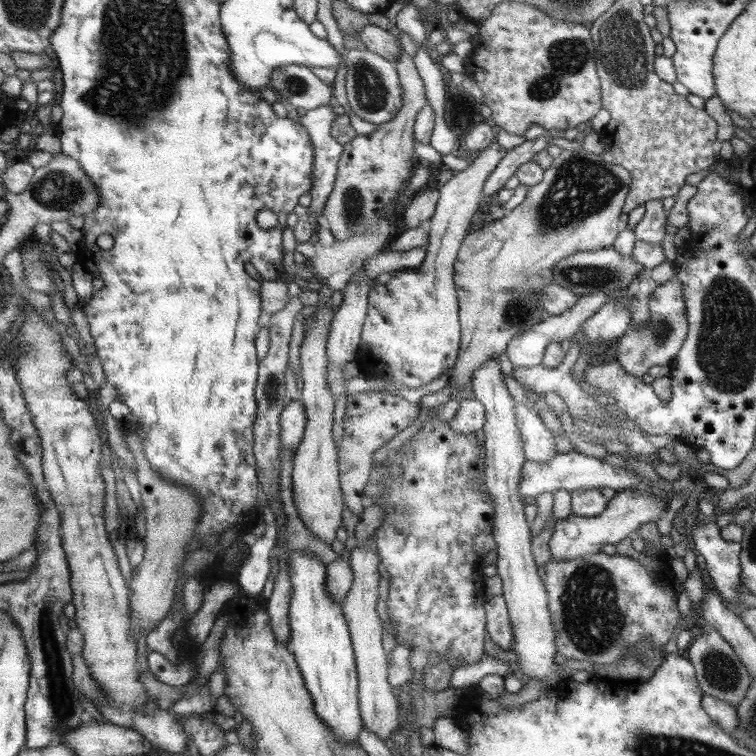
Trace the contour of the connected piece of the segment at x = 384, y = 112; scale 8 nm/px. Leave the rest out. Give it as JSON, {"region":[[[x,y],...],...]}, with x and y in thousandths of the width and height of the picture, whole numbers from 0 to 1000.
{"region":[[[463,65],[456,69],[456,73],[458,130],[454,131],[454,136],[459,136],[471,153],[492,164],[511,164],[532,142],[533,122],[522,85],[487,65]]]}

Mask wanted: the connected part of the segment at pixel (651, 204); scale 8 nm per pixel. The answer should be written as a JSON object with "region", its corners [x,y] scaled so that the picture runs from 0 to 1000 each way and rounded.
{"region":[[[860,265],[852,270],[856,275],[853,284],[837,296],[840,310],[847,317],[857,323],[876,323],[882,312],[882,283],[877,276],[876,265]]]}

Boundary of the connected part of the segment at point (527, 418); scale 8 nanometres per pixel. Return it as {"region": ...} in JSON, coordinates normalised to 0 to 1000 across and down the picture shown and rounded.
{"region":[[[681,530],[684,561],[692,579],[692,594],[700,610],[725,611],[737,599],[735,579],[712,548]]]}

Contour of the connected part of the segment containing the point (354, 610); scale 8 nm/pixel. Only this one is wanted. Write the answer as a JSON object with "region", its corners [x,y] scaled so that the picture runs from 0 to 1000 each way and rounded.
{"region":[[[495,709],[480,717],[463,731],[462,747],[467,758],[467,771],[459,790],[451,799],[459,824],[463,827],[466,852],[470,858],[471,884],[475,884],[476,937],[480,960],[511,981],[511,976],[529,963],[529,931],[521,921],[519,905],[513,905],[515,884],[508,857],[505,857],[505,828],[497,812],[500,794],[500,731]]]}

